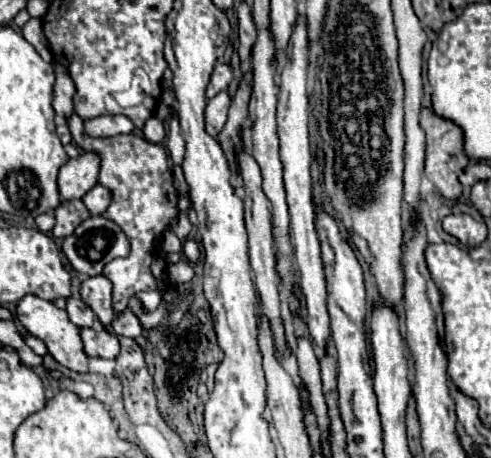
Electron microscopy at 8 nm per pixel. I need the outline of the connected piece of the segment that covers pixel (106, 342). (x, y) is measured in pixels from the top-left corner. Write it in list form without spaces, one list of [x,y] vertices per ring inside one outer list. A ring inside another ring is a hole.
[[[83,328],[81,330],[83,350],[89,358],[115,358],[119,354],[119,340],[105,328]]]

